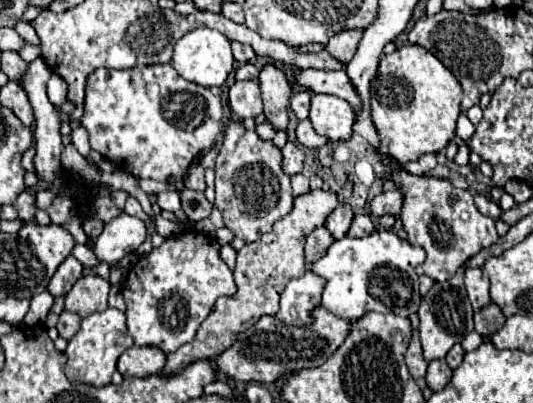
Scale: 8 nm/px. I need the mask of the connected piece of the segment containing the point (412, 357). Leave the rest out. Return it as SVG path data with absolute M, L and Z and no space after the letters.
M411 314L409 320L411 320L413 336L411 336L411 342L409 342L409 348L407 348L407 354L405 354L405 362L407 362L407 366L409 366L411 376L413 376L413 378L419 378L419 376L425 376L425 372L427 372L427 362L425 362L425 358L423 358L423 348L421 348L421 342L419 342L418 314Z

